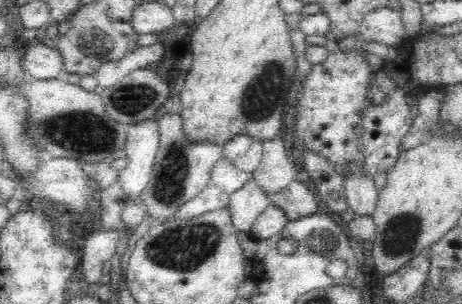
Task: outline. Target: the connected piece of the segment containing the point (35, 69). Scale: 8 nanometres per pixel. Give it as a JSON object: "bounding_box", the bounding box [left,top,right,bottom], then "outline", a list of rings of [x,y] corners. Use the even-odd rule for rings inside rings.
{"bounding_box":[22,41,64,80],"outline":[[[38,41],[25,49],[22,54],[22,66],[27,77],[33,80],[52,80],[64,78],[63,58],[57,50],[48,43],[40,44]]]}

